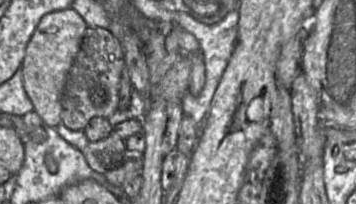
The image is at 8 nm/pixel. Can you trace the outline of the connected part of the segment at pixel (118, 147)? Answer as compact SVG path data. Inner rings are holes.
M111 133L102 140L90 142L83 153L94 171L105 174L122 163L126 151L125 141Z

